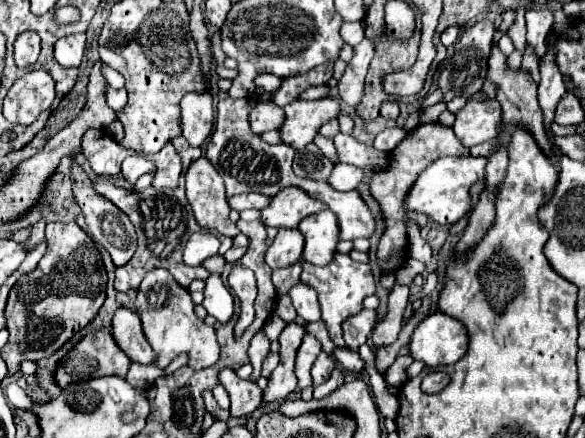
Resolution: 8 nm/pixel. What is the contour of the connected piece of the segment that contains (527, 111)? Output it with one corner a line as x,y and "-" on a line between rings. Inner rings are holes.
493,45
491,49
491,55
489,55
489,71
487,71
487,79
491,83
497,85
497,101
501,103
501,109
503,109
503,119
507,125
523,125
525,129
529,129
539,147
543,149
543,153
553,161
553,165
557,167
557,159
553,157
551,153
551,145
545,137
545,129
543,129
543,113
539,109
539,103
537,103
537,83
533,81
533,77
529,75
529,71
523,71
523,69
517,69
517,71
511,71
509,65
507,65
507,57
501,53
501,49
497,45

